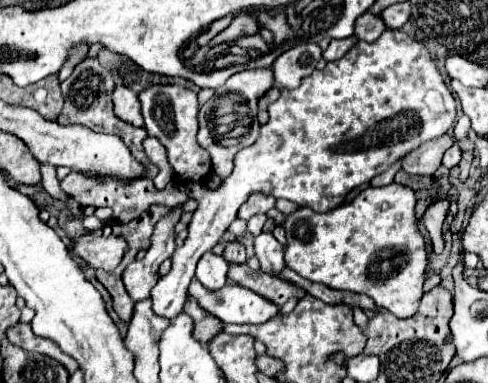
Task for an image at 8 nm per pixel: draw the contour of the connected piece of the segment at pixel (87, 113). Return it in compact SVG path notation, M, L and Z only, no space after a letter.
M89 58L89 60L79 62L75 66L75 70L71 72L71 76L65 82L61 82L61 88L63 88L65 106L63 106L63 110L61 110L61 114L57 116L55 122L63 124L63 126L67 126L67 124L81 124L81 126L87 126L87 128L91 128L95 132L107 132L107 134L121 136L125 140L127 148L131 150L133 158L145 166L145 172L143 172L141 178L153 180L159 174L159 168L155 164L151 164L149 158L143 152L143 140L145 140L147 132L141 130L141 128L129 126L127 122L123 122L123 120L119 120L115 116L113 100L111 100L111 92L115 90L115 80L113 80L111 72L99 64L97 58Z

